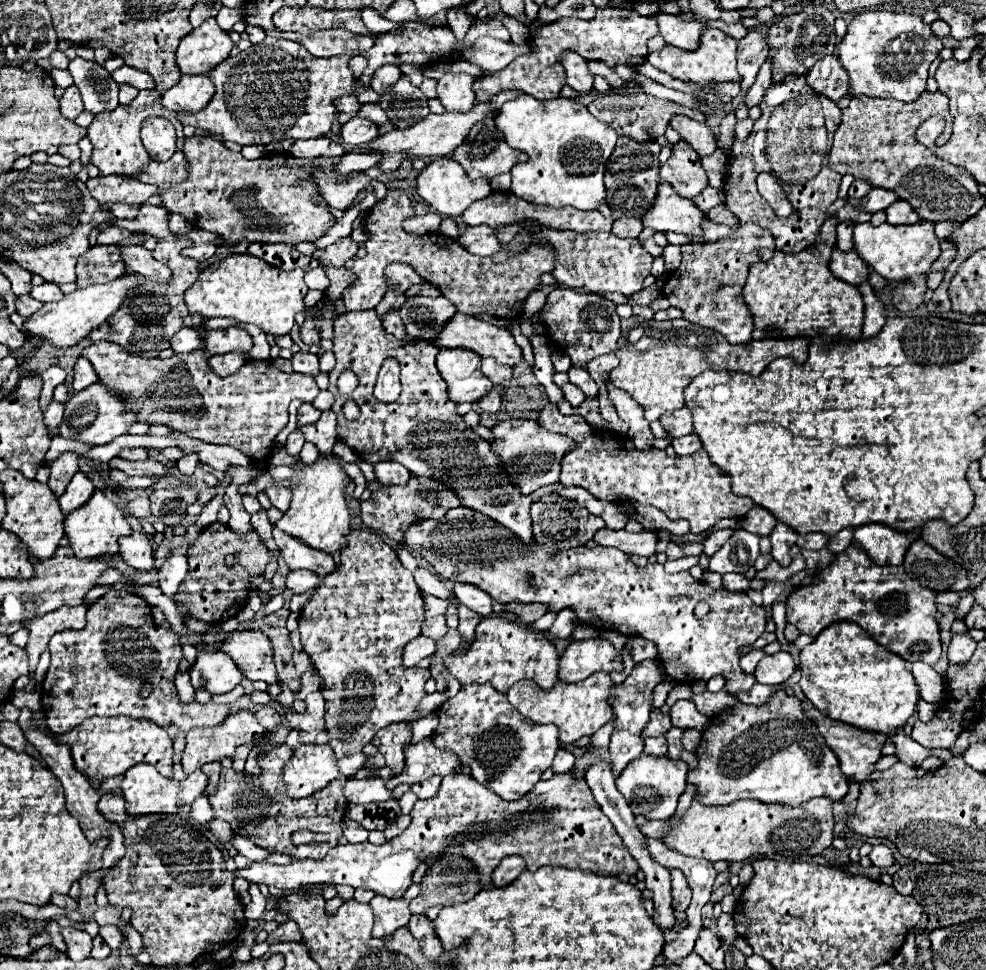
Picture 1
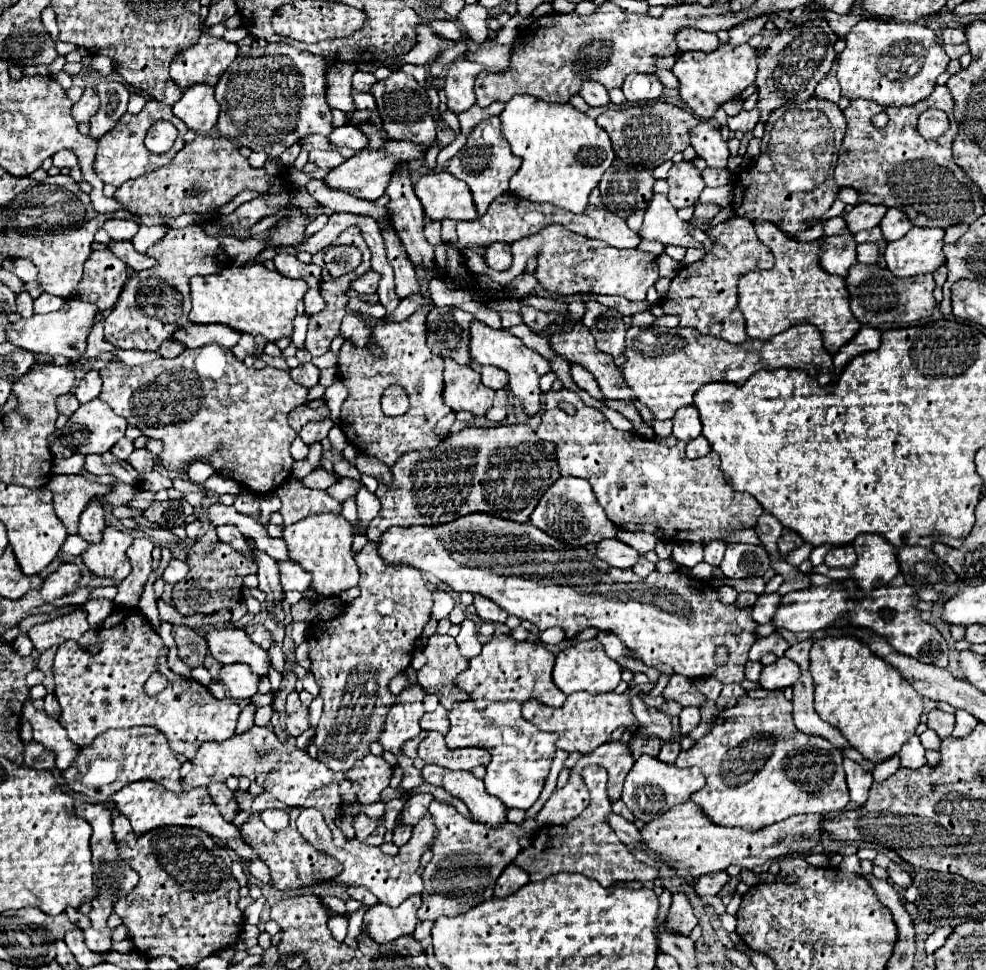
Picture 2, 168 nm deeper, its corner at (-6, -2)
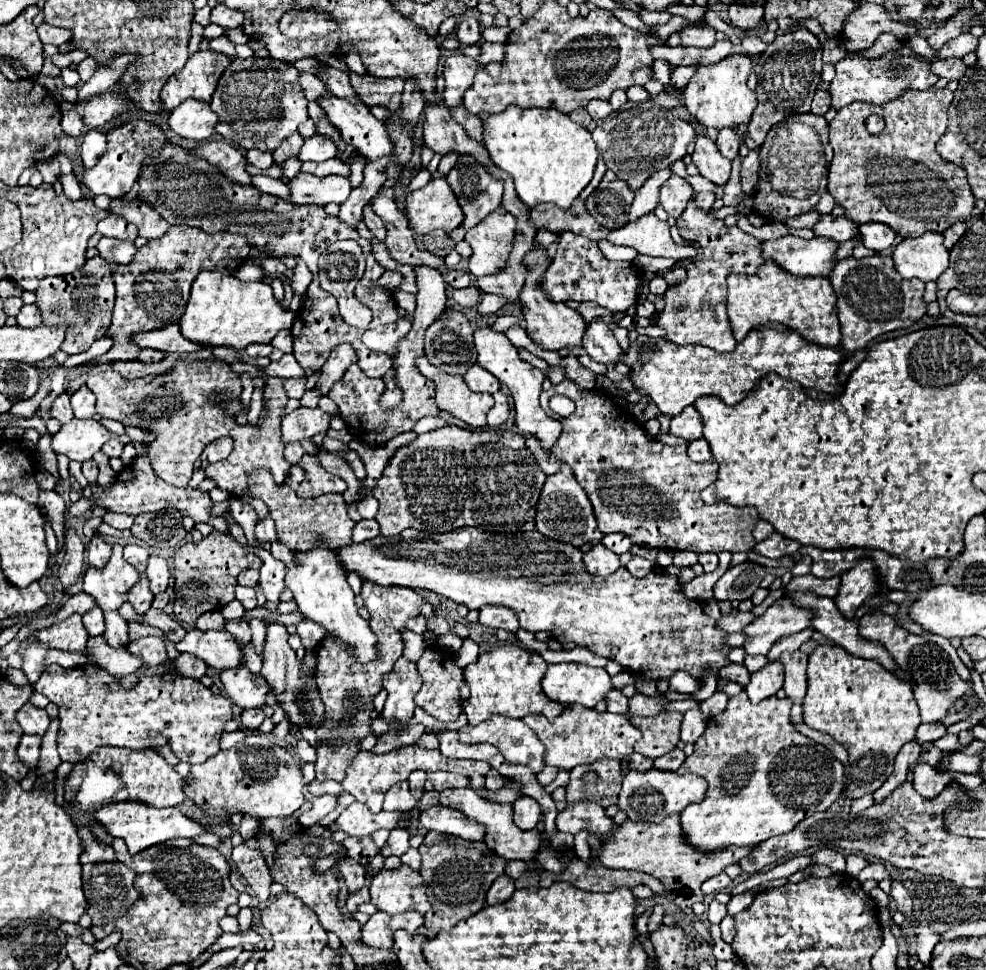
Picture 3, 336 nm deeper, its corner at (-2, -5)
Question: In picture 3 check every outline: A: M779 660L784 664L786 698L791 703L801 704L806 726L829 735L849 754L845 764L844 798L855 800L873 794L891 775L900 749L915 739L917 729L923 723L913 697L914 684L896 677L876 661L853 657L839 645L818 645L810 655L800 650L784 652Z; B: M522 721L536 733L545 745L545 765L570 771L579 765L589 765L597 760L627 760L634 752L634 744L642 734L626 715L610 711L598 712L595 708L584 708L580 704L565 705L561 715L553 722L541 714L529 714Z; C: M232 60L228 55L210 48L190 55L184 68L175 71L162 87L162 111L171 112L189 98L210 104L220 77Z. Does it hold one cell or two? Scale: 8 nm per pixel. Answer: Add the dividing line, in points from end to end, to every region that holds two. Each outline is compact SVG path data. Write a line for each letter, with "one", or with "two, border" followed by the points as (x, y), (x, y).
A: two, border (809, 655), (806, 661), (806, 691), (802, 703)
B: one
C: one

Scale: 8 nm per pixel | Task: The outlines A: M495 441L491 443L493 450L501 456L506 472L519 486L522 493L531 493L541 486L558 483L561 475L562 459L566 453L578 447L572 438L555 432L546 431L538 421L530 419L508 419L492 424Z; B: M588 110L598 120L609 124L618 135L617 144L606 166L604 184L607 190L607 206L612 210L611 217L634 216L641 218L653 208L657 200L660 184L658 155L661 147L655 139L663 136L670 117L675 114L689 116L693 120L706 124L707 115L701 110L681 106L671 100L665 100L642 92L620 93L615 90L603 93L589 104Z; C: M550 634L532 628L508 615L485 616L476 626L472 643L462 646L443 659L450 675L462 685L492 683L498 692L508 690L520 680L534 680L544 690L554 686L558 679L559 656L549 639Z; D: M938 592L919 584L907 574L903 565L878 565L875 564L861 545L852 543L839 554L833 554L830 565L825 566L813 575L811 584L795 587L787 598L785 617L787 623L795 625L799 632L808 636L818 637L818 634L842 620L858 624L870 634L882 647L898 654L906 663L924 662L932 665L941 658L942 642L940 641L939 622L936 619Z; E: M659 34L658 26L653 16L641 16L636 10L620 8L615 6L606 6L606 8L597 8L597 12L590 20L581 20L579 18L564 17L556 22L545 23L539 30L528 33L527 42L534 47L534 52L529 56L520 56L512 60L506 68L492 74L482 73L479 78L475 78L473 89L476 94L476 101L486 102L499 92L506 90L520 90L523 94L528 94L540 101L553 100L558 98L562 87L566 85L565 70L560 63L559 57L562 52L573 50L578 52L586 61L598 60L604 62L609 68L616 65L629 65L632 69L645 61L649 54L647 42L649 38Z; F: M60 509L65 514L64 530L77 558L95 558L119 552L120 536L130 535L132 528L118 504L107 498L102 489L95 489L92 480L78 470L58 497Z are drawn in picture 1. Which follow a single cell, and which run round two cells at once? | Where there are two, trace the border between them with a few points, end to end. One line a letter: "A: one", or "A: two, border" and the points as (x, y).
A: one
B: two, border (618, 137), (620, 135), (629, 135), (636, 140), (654, 140)
C: one
D: one
E: one
F: two, border (95, 489), (87, 500), (65, 515)

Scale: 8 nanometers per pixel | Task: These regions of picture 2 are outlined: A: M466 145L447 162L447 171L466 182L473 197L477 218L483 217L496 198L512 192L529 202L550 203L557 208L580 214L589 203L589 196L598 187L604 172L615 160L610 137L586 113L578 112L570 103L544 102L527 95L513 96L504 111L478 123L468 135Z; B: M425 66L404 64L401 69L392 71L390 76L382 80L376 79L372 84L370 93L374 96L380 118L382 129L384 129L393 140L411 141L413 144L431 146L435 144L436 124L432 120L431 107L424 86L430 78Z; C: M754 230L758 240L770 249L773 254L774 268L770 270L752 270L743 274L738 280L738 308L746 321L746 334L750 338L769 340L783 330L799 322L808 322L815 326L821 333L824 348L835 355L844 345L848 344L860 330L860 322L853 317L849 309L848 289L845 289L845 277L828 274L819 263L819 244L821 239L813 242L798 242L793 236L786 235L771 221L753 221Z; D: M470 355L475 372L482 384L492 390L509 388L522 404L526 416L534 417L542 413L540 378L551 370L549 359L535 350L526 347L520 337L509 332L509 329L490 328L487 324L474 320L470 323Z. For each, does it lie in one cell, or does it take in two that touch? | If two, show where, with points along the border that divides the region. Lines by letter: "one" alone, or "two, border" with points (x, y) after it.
A: two, border (499, 116), (501, 135), (510, 150), (520, 158), (519, 168), (508, 182), (509, 191)
B: two, border (400, 70), (409, 73), (423, 87)
C: one
D: two, border (476, 365), (490, 364), (502, 369), (508, 376), (508, 387)

